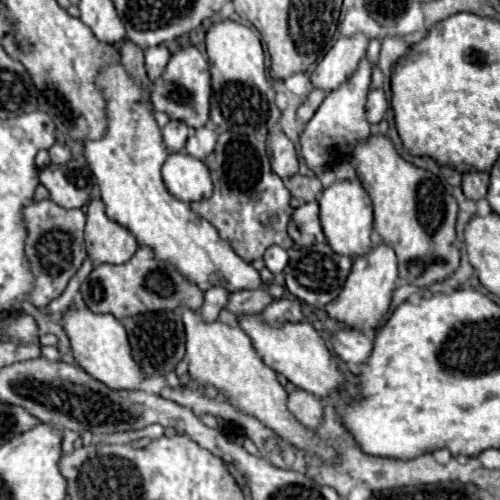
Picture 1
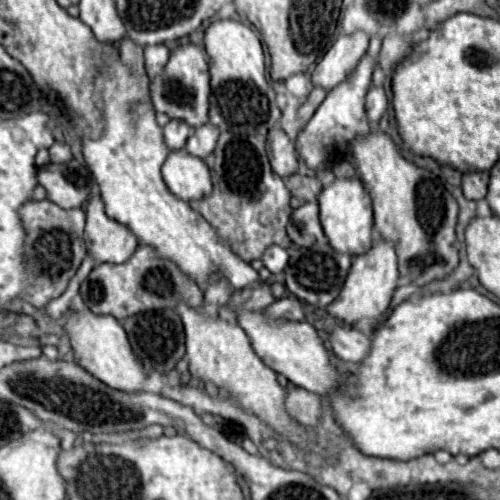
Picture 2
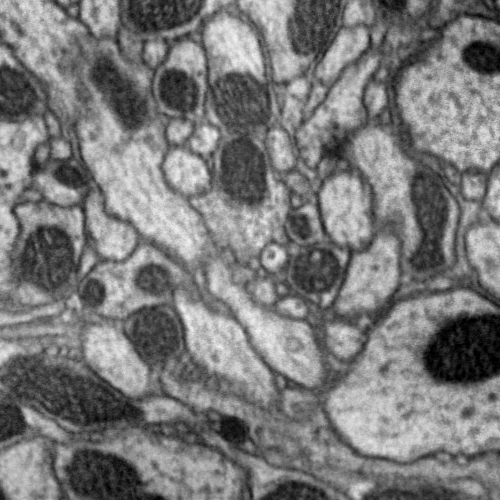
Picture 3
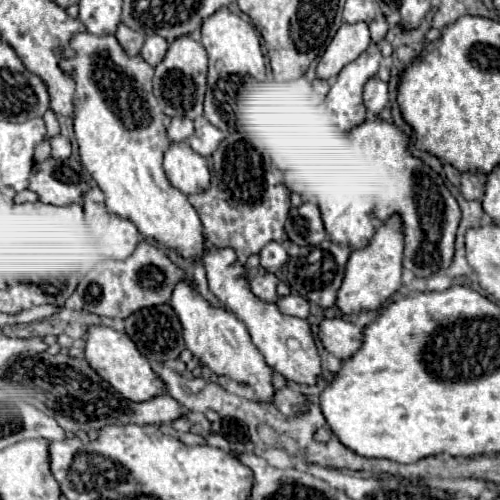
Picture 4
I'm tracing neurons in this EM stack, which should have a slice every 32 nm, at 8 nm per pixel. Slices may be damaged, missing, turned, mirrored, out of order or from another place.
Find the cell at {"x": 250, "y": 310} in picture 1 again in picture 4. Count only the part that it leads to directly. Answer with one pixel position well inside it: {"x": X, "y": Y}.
{"x": 264, "y": 288}

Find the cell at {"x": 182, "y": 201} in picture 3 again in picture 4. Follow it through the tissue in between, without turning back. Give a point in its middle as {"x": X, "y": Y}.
{"x": 120, "y": 132}

